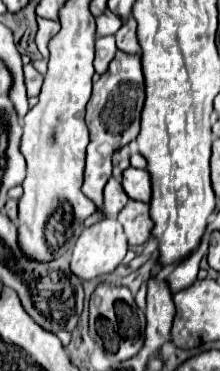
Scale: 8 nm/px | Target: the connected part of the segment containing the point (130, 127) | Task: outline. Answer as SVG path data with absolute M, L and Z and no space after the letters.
M116 53L108 71L94 83L92 97L86 107L86 125L90 131L90 143L86 151L86 175L82 191L98 207L102 207L102 189L112 177L112 155L118 145L126 145L136 139L140 131L140 111L144 105L144 75L140 69L140 55Z

